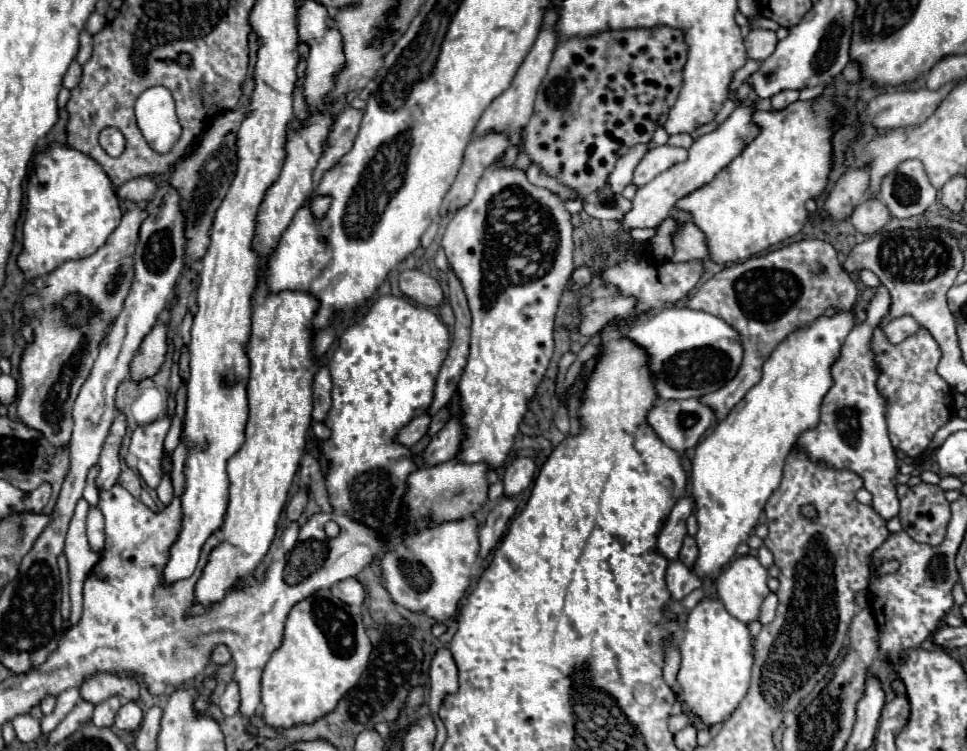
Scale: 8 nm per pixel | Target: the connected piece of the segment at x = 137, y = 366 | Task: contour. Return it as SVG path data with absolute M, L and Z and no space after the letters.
M166 325L154 327L142 341L142 349L130 363L130 377L140 381L160 371L166 357Z

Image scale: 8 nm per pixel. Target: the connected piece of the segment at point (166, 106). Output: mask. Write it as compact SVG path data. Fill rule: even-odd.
M150 87L138 97L136 119L148 145L158 153L168 153L180 139L182 127L176 119L172 93L166 87Z

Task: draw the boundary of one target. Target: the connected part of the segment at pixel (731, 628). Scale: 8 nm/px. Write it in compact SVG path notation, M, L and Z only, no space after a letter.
M702 599L688 613L678 649L682 655L682 667L678 673L680 697L690 715L696 715L706 725L726 721L750 687L754 647L748 625L732 617L720 599Z

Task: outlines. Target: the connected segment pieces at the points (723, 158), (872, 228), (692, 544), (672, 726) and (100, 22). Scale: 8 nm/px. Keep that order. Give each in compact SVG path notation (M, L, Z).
M740 103L714 131L704 133L698 139L694 139L692 147L688 149L686 161L672 165L670 169L666 169L666 173L660 173L658 177L654 177L654 181L640 187L636 197L632 199L632 209L624 215L622 229L630 231L632 227L658 227L668 217L670 209L676 205L676 201L680 197L710 183L718 171L722 171L734 157L738 157L738 153L742 153L742 149L746 145L750 145L750 141L754 141L754 137L758 137L760 129L752 121L754 111L756 111L754 103L750 103L750 105Z
M866 199L862 201L854 213L852 213L852 225L864 233L864 235L874 235L878 231L884 229L884 225L890 219L890 211L886 209L886 205L882 205L882 201L874 199Z
M686 537L686 539L684 539L684 545L682 545L682 549L680 549L680 557L678 557L678 559L680 559L686 567L692 567L694 561L696 561L696 557L698 557L696 541L694 541L694 537Z
M682 712L677 716L670 717L668 726L670 731L675 734L680 729L683 729L690 722L690 717L687 713Z
M94 11L94 13L90 15L90 19L88 19L88 23L86 23L86 29L88 29L88 31L90 31L92 35L94 35L94 33L98 33L98 31L100 31L100 29L102 29L104 25L106 25L106 17Z

